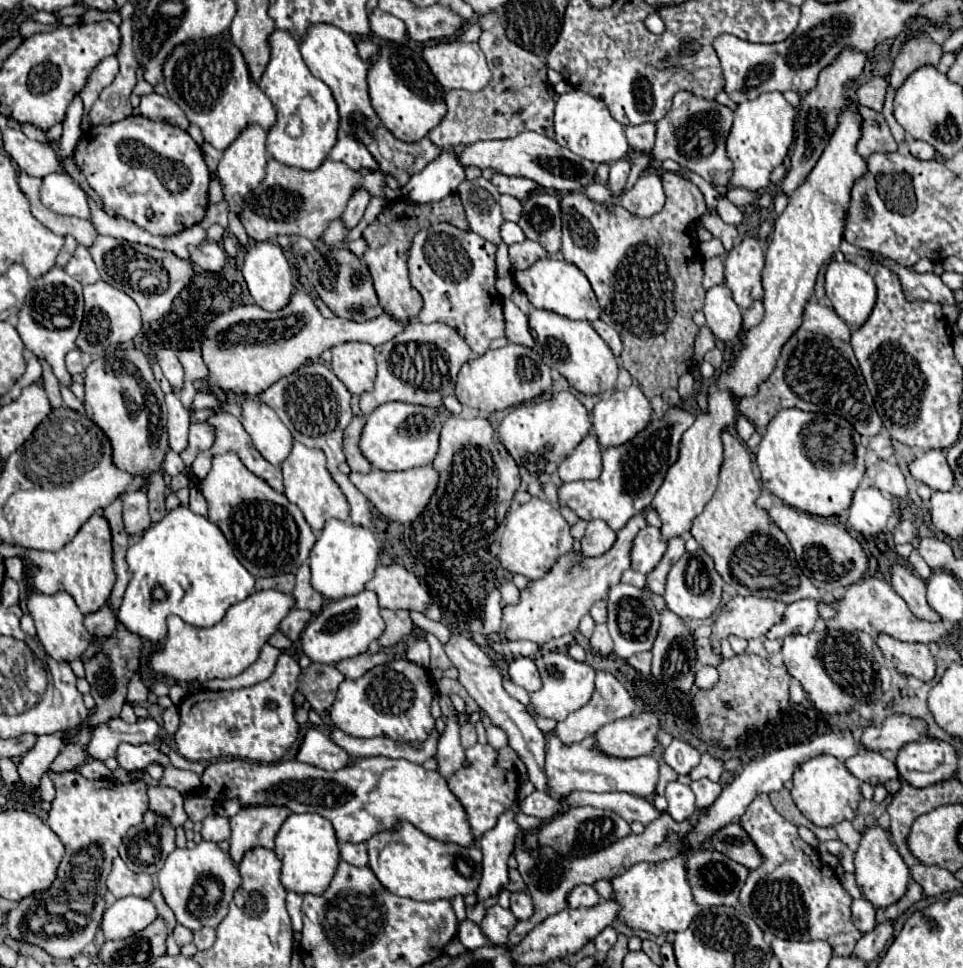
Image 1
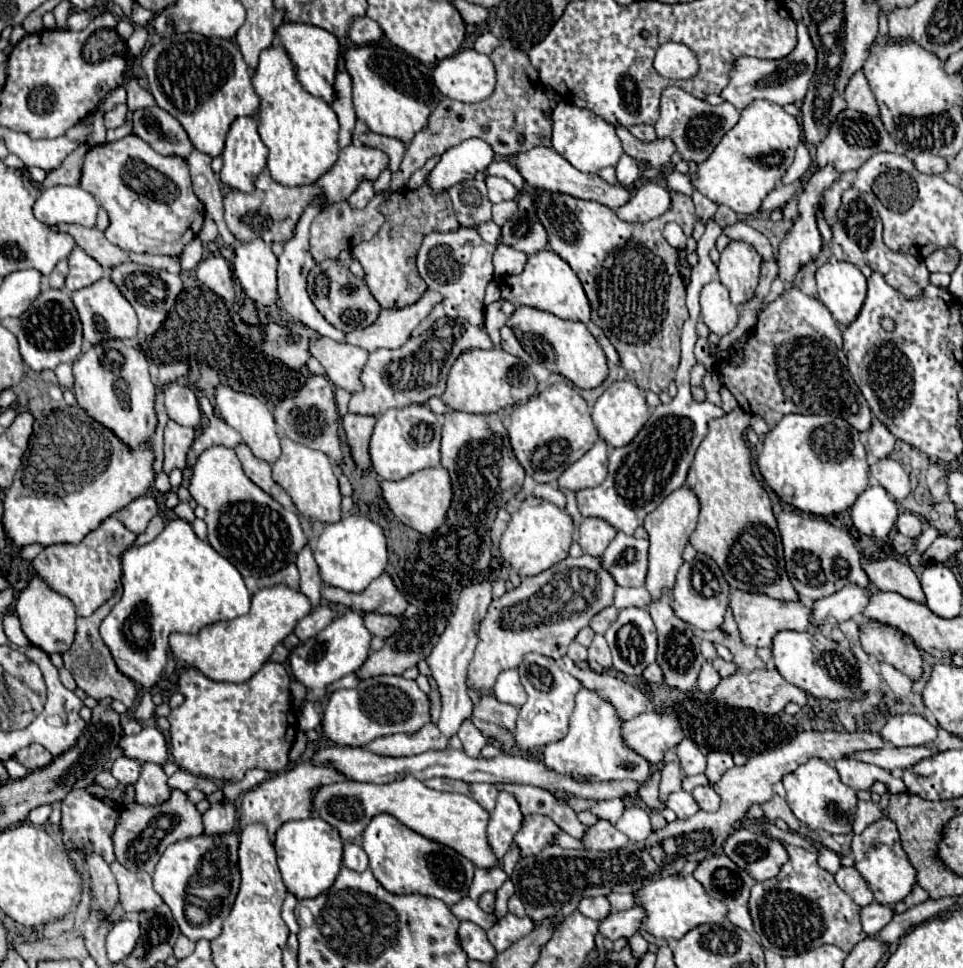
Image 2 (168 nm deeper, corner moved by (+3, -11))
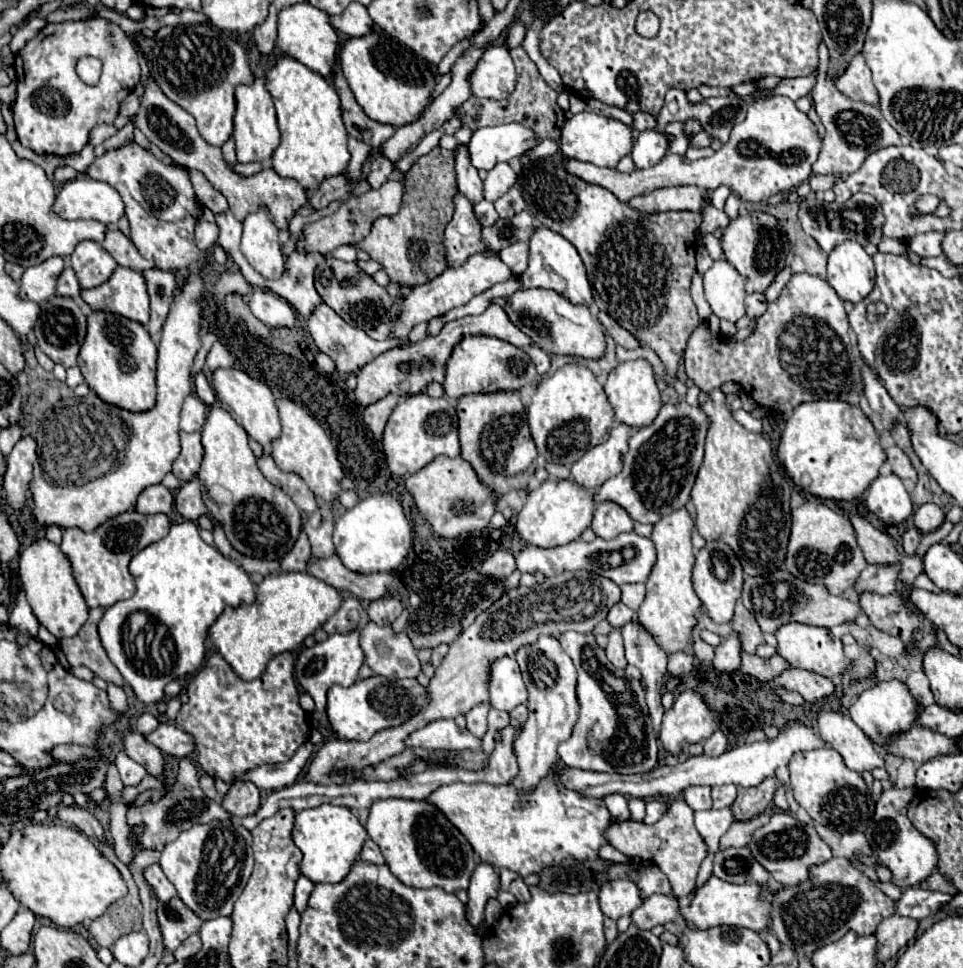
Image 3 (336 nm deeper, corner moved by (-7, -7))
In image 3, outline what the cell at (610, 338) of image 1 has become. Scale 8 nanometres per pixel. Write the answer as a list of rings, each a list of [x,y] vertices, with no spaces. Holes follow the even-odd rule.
[[[599,312],[599,320],[601,320],[601,324],[605,326],[607,334],[609,334],[619,346],[623,346],[623,348],[627,348],[627,350],[633,350],[633,348],[639,346],[639,340],[635,340],[635,336],[631,336],[631,332],[627,332],[627,330],[625,330],[623,326],[619,326],[611,316],[607,316],[607,312]]]

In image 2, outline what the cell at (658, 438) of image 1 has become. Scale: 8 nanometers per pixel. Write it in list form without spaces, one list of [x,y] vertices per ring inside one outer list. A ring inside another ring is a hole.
[[[709,220],[705,226],[705,234],[701,236],[701,240],[697,244],[699,264],[691,268],[691,282],[687,286],[687,308],[689,308],[691,318],[685,322],[683,334],[681,334],[681,364],[679,364],[679,370],[675,376],[675,384],[679,390],[677,396],[671,400],[671,404],[657,406],[651,412],[651,418],[647,420],[647,424],[641,428],[641,432],[627,446],[611,450],[609,474],[601,486],[585,488],[575,494],[577,506],[585,518],[601,518],[601,520],[609,522],[615,530],[625,532],[629,536],[633,536],[635,530],[639,526],[643,526],[645,516],[651,510],[655,510],[667,494],[671,494],[673,490],[677,490],[685,484],[693,456],[695,456],[701,440],[707,434],[707,422],[711,418],[719,418],[725,414],[719,406],[715,406],[707,400],[697,402],[693,398],[691,386],[689,386],[691,368],[697,364],[697,360],[693,356],[693,344],[697,340],[695,324],[699,320],[699,294],[701,294],[701,288],[705,284],[709,284],[717,274],[717,266],[711,262],[709,250],[715,246],[715,240],[719,234],[723,234],[721,228],[713,220]]]

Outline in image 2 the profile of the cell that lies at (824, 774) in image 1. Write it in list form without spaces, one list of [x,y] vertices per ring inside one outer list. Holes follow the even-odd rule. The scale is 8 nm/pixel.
[[[811,758],[809,762],[801,764],[795,772],[789,772],[783,778],[783,786],[787,790],[787,802],[793,814],[811,830],[825,830],[829,834],[849,834],[857,810],[857,794],[853,788],[845,786],[839,780],[839,774],[833,764]]]

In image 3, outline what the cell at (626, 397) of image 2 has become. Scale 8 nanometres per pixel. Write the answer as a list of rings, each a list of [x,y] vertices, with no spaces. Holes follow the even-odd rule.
[[[645,358],[621,362],[615,370],[611,370],[607,376],[607,382],[605,382],[605,392],[609,396],[613,410],[615,410],[617,422],[629,424],[633,428],[641,428],[641,426],[651,424],[655,420],[655,416],[659,414],[659,408],[661,408],[659,388],[655,384],[653,368]]]

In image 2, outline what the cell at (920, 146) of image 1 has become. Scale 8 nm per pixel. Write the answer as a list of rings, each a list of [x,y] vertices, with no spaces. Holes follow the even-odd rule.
[[[927,152],[917,154],[913,158],[913,164],[915,164],[915,168],[919,172],[925,172],[925,174],[941,174],[947,168],[947,160],[945,158],[933,156],[933,154],[927,154]]]

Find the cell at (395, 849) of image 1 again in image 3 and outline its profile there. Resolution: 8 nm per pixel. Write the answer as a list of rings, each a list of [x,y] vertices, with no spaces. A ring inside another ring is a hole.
[[[383,798],[369,808],[365,824],[371,840],[379,844],[391,872],[411,888],[439,886],[445,892],[467,890],[467,878],[475,870],[475,852],[447,816],[427,800]]]

